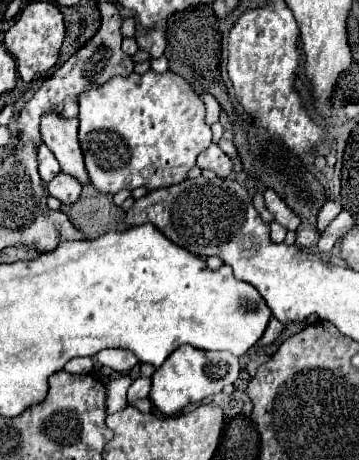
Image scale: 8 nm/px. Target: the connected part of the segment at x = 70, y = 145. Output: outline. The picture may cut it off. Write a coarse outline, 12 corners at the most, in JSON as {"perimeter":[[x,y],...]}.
{"perimeter":[[42,116],[44,144],[62,172],[90,184],[78,120]]}

